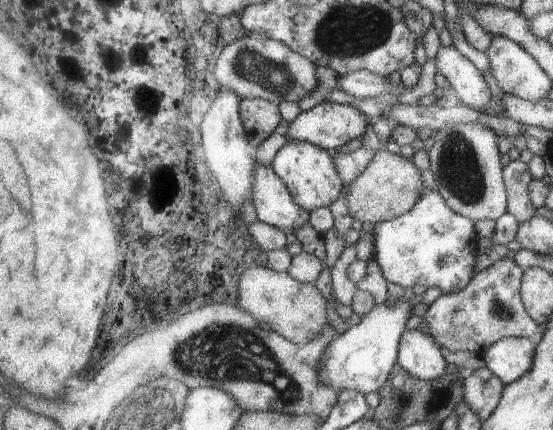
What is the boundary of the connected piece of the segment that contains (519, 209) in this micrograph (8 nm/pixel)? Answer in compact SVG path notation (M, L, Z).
M520 158L510 161L504 167L504 180L509 195L508 212L518 216L521 222L531 220L537 215L537 207L531 200L528 190L532 179L528 163Z

